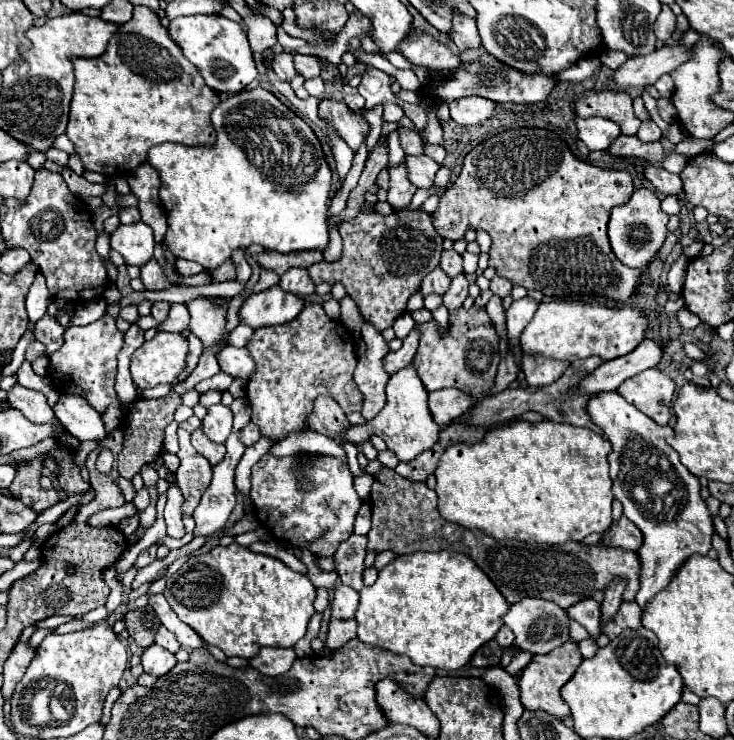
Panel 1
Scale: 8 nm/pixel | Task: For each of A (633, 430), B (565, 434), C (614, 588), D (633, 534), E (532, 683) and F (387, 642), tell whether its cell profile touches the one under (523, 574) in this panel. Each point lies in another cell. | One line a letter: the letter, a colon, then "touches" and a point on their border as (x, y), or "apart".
A: touches (640, 575)
B: touches (493, 536)
C: touches (624, 586)
D: touches (620, 547)
E: apart
F: touches (470, 559)

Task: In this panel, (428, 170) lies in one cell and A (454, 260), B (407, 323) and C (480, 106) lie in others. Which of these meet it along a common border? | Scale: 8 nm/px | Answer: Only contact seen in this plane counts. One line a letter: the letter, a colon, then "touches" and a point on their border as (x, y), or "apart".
A: apart
B: apart
C: apart

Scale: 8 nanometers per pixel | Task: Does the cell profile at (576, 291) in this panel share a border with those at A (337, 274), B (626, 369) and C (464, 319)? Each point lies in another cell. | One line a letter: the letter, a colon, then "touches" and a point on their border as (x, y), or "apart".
A: touches (435, 228)
B: apart
C: apart

